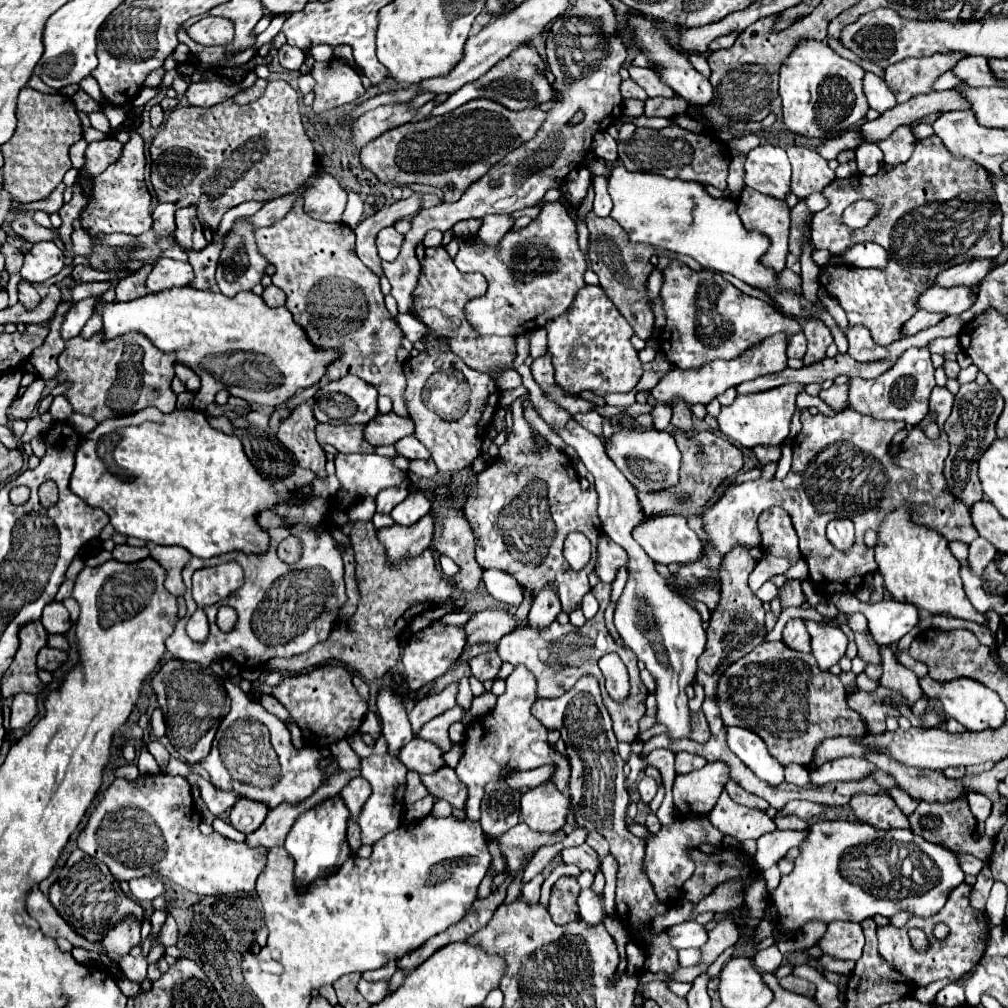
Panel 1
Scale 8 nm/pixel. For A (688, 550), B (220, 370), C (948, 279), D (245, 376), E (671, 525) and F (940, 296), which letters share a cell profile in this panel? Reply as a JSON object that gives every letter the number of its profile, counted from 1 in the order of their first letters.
{"A":1,"B":2,"C":3,"D":2,"E":1,"F":4}

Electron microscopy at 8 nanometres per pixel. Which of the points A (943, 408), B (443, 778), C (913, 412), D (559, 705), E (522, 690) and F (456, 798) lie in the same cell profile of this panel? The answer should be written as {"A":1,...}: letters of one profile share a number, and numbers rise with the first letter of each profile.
{"A":1,"B":2,"C":3,"D":4,"E":5,"F":2}

